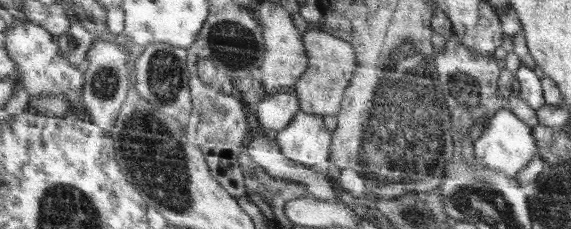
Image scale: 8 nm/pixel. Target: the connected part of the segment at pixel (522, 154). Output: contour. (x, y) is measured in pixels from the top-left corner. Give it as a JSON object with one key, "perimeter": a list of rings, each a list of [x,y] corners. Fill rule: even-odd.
{"perimeter":[[[511,110],[496,113],[496,120],[489,120],[481,136],[474,142],[475,162],[483,167],[515,176],[530,160],[537,156],[537,146],[532,134],[532,126],[520,120]]]}

